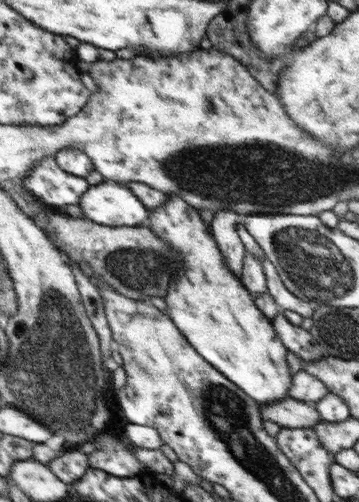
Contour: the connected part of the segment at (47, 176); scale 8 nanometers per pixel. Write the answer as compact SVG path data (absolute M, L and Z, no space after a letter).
M55 155L43 159L22 182L43 205L59 208L78 205L90 187L85 178L67 172Z

